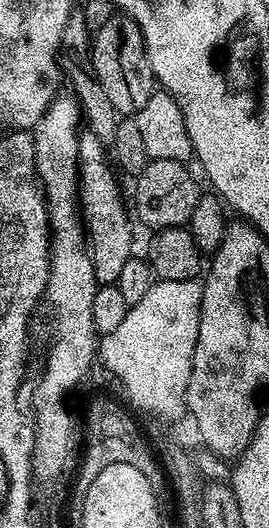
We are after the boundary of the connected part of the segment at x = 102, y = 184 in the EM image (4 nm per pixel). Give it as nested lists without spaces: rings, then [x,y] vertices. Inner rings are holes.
[[[88,131],[79,135],[79,208],[83,214],[85,232],[89,238],[93,275],[99,285],[114,285],[125,263],[133,255],[129,209],[123,206],[119,181],[109,156],[108,146]]]

